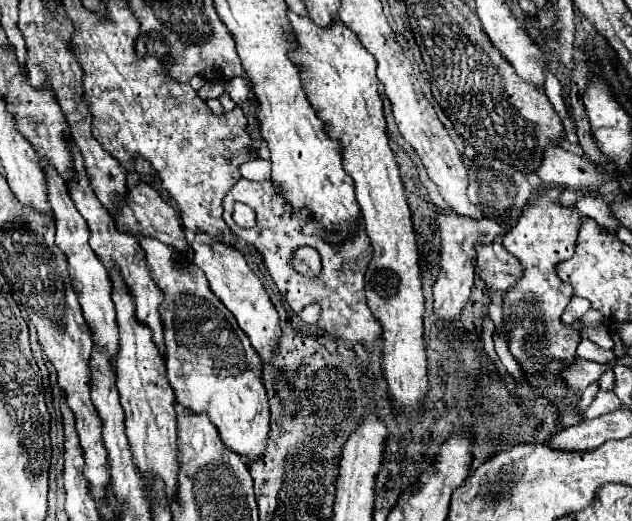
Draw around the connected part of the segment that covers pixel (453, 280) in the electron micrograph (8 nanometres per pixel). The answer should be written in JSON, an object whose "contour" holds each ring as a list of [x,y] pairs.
{"contour":[[[437,209],[437,225],[441,229],[443,251],[441,251],[441,261],[439,261],[439,273],[433,285],[433,299],[435,299],[433,313],[437,319],[451,323],[461,315],[463,307],[469,301],[469,293],[473,287],[473,273],[475,273],[475,265],[473,265],[475,243],[493,241],[499,233],[507,233],[507,229],[491,219],[471,221],[469,217],[461,217],[457,213],[449,213],[443,209]]]}

